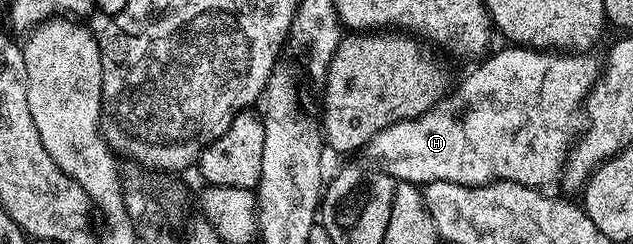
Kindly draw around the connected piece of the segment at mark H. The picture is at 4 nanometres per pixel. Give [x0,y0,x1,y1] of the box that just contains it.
[373,45,601,188]

